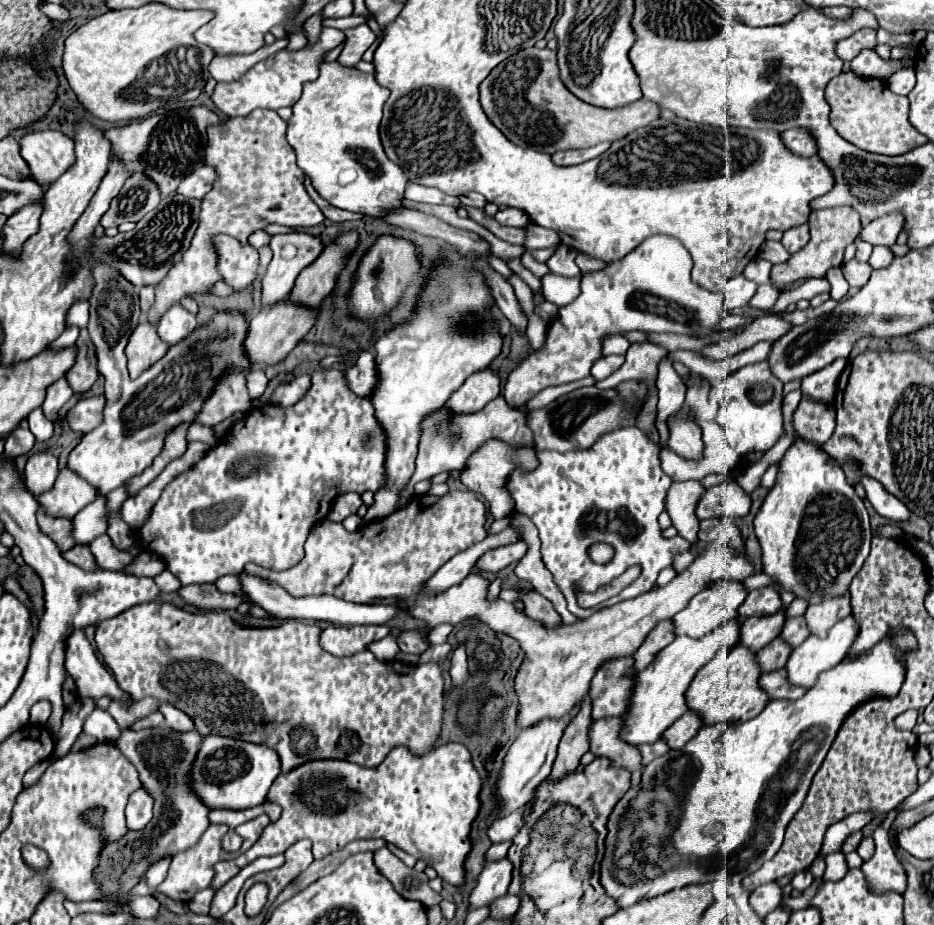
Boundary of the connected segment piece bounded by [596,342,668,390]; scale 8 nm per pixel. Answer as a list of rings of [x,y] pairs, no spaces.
[[[652,342],[632,344],[626,352],[626,362],[620,366],[620,370],[616,370],[608,378],[596,382],[596,386],[600,390],[606,390],[606,388],[614,388],[614,384],[620,384],[624,380],[656,382],[658,364],[666,354],[668,354],[668,350],[664,350],[660,344],[652,344]]]

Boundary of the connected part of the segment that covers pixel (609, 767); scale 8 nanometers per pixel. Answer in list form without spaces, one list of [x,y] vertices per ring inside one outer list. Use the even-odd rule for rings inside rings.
[[[598,756],[594,758],[592,764],[588,764],[584,768],[584,772],[574,772],[570,776],[566,776],[562,782],[550,782],[546,780],[538,792],[536,792],[536,798],[532,800],[532,812],[528,816],[528,822],[526,826],[518,832],[518,836],[514,838],[514,844],[508,852],[508,858],[514,862],[514,864],[520,864],[522,862],[522,852],[524,848],[530,844],[530,832],[532,832],[532,826],[534,822],[538,820],[538,816],[546,814],[552,806],[556,804],[572,804],[574,808],[578,810],[598,810],[598,828],[604,828],[604,836],[606,836],[606,822],[608,822],[608,816],[612,812],[612,808],[616,806],[616,802],[624,796],[624,792],[630,788],[630,772],[626,768],[616,768],[612,764],[610,758],[604,758],[604,756]]]

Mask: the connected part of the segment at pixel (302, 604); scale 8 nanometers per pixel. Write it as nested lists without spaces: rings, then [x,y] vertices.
[[[248,572],[238,574],[240,588],[246,592],[258,606],[262,606],[266,612],[270,612],[276,618],[282,620],[310,620],[310,622],[330,622],[330,624],[386,624],[392,620],[392,616],[398,612],[396,606],[384,606],[384,604],[348,604],[336,596],[310,596],[310,598],[292,598],[284,588],[264,580],[250,576]]]

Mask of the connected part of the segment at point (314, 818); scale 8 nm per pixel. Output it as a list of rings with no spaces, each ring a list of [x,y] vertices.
[[[454,742],[438,746],[426,756],[412,756],[406,748],[394,748],[378,768],[360,768],[358,764],[348,764],[342,760],[314,760],[302,764],[288,774],[280,774],[268,792],[268,800],[282,806],[282,816],[264,828],[260,840],[248,852],[240,854],[236,860],[216,864],[216,876],[212,886],[220,888],[226,880],[230,880],[230,876],[234,876],[240,868],[244,868],[258,856],[282,854],[288,846],[302,838],[312,840],[314,858],[326,856],[334,850],[342,850],[348,842],[356,838],[382,838],[406,850],[408,854],[422,858],[438,872],[438,876],[444,878],[444,882],[452,886],[464,886],[464,862],[468,852],[472,850],[470,828],[480,810],[480,788],[482,778],[472,766],[470,752],[462,744]]]

